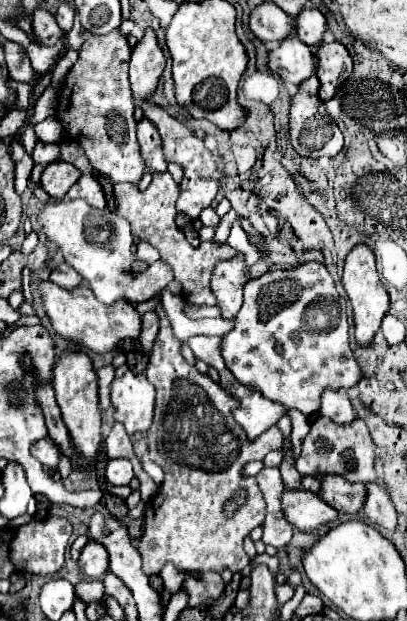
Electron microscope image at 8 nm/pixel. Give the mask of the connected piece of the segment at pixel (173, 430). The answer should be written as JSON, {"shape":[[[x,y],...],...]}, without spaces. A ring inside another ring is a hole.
{"shape":[[[157,304],[155,314],[159,316],[159,334],[151,348],[145,374],[157,388],[157,402],[147,440],[149,458],[165,470],[165,480],[145,510],[145,532],[137,546],[143,558],[143,572],[151,576],[157,574],[165,562],[175,562],[181,572],[221,574],[223,570],[231,570],[235,574],[249,564],[243,540],[253,528],[261,526],[265,518],[263,494],[255,478],[245,478],[241,470],[247,462],[263,460],[271,450],[279,450],[283,434],[277,426],[271,426],[253,442],[247,440],[245,430],[231,414],[231,408],[239,406],[239,402],[183,360],[181,340],[173,336],[171,322],[161,304]],[[239,490],[247,492],[245,504],[241,504],[233,516],[225,516],[227,500]],[[149,542],[157,542],[157,546],[151,548]]]}

